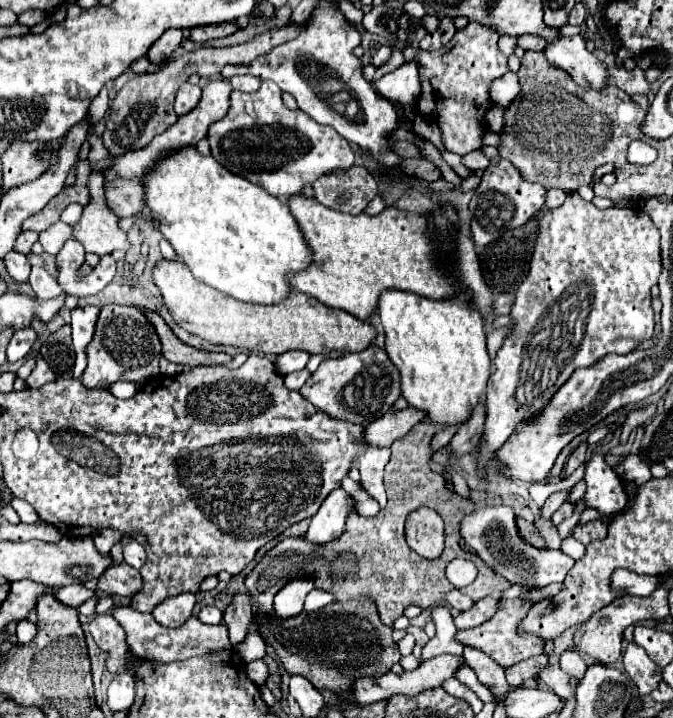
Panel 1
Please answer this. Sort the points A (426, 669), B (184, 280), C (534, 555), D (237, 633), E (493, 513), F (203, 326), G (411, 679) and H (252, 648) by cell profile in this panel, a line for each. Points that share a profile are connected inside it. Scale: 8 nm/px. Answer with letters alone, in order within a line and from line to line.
A G
B F
C E
D
H

